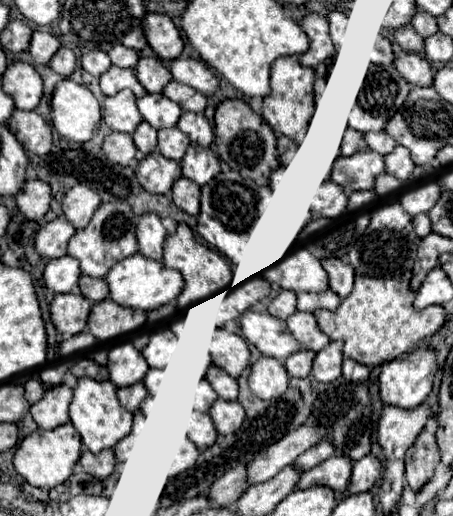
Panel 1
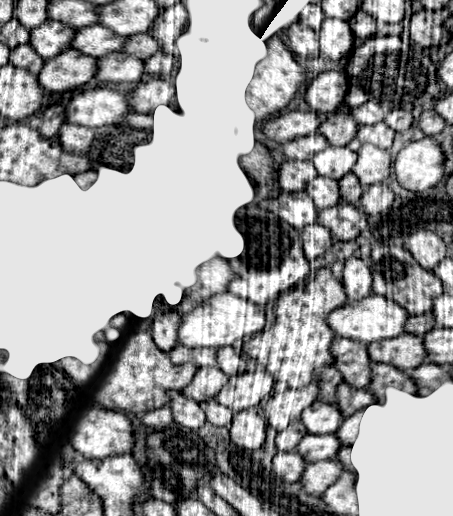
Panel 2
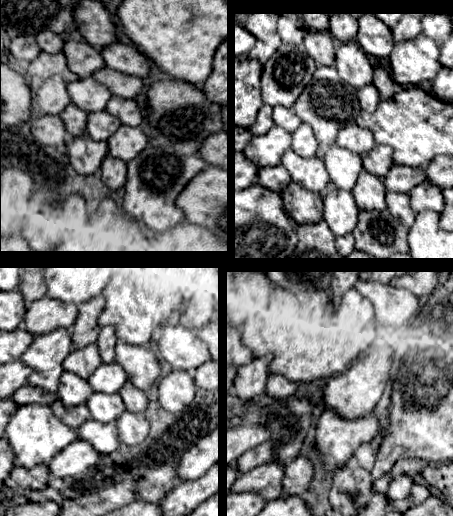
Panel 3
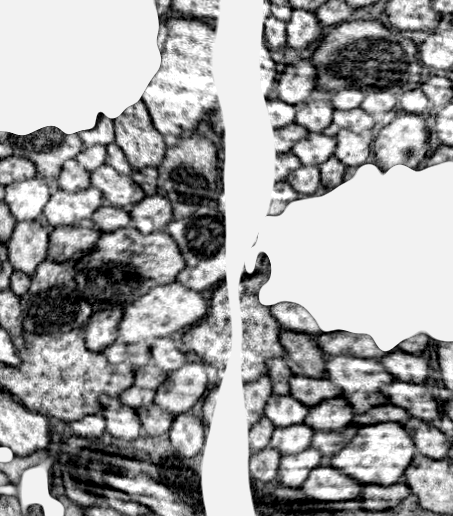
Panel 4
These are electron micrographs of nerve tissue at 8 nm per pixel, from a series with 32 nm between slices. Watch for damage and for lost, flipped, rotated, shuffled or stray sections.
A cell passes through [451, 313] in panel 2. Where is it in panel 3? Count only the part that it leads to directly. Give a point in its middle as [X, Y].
[0, 272]

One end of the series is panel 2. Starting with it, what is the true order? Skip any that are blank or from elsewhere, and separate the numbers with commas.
2, 1, 4, 3

